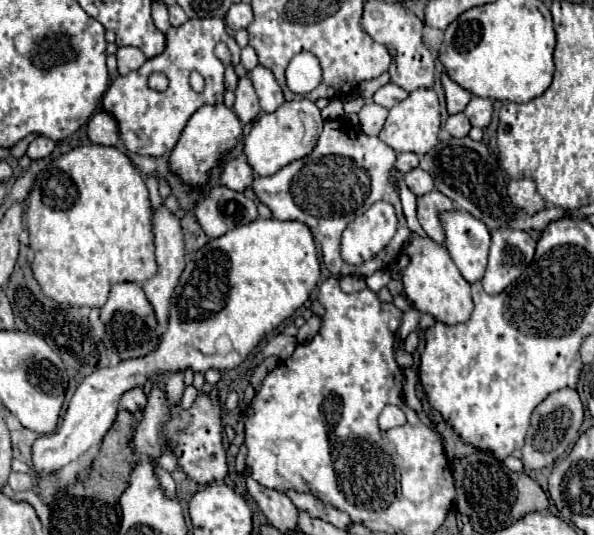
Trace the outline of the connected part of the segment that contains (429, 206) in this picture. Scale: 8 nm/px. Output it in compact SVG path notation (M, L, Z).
M430 191L418 197L418 207L416 207L418 221L426 231L426 235L436 239L436 243L440 245L444 245L444 229L440 227L438 213L444 211L444 207L454 207L454 203L446 195L440 195L440 191Z

